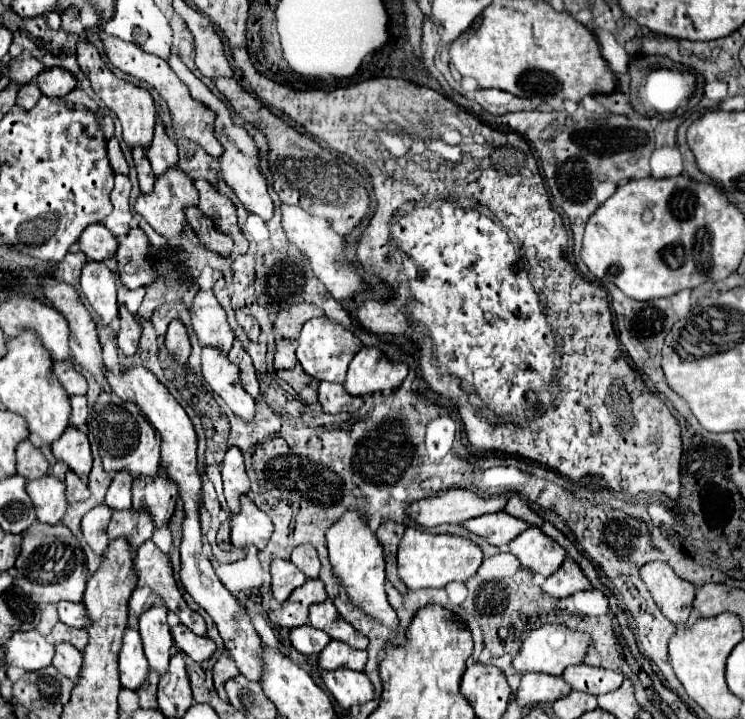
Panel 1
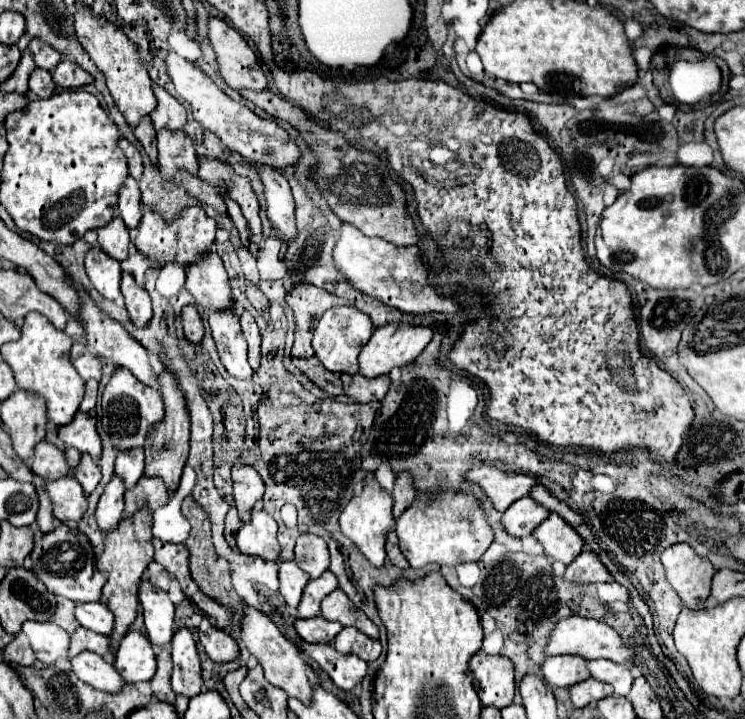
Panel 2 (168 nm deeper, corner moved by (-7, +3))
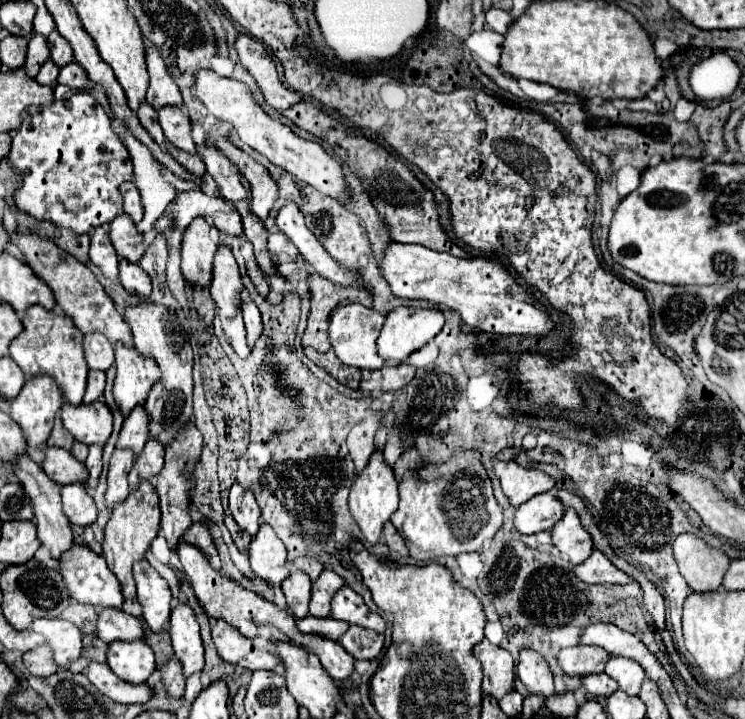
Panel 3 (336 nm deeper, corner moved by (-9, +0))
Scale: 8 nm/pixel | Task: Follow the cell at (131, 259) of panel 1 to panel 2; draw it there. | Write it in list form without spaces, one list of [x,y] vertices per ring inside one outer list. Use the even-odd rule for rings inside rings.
[[[186,206],[184,210],[178,212],[178,216],[174,220],[164,220],[158,212],[148,208],[142,216],[138,230],[140,230],[140,234],[134,240],[136,248],[140,252],[144,252],[152,264],[164,264],[164,262],[176,260],[176,262],[188,266],[188,264],[200,260],[200,256],[212,248],[214,236],[216,236],[216,222],[214,222],[214,218],[210,218],[204,212],[202,206]]]

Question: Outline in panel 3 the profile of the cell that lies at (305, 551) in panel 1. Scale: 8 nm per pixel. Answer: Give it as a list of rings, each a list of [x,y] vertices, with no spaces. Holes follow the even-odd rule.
[[[308,555],[298,557],[298,559],[294,561],[294,567],[300,569],[300,571],[304,571],[304,573],[308,573],[308,577],[310,577],[312,581],[316,581],[318,575],[322,573],[322,569],[324,569],[324,565],[322,565],[316,557],[308,557]]]

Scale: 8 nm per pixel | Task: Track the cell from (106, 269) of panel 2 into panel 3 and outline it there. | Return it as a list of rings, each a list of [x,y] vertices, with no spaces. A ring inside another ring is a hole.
[[[98,227],[92,243],[90,243],[90,261],[108,277],[110,281],[118,279],[118,255],[114,253],[114,247],[108,237],[106,227]]]

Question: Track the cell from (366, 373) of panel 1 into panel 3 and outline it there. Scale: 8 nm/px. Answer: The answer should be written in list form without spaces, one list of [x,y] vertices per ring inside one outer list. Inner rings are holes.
[[[398,307],[388,313],[386,323],[380,331],[380,337],[376,341],[378,355],[386,361],[386,365],[398,365],[406,361],[406,357],[420,347],[424,347],[428,341],[432,341],[444,327],[444,315],[436,309],[410,309],[410,307]]]

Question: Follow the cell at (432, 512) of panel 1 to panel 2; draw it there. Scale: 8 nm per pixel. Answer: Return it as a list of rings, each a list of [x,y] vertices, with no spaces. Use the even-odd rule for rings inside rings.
[[[490,464],[474,466],[468,472],[468,480],[478,482],[486,496],[492,500],[494,508],[504,512],[510,504],[530,494],[530,490],[538,484],[536,478],[518,474],[518,472],[502,472]]]

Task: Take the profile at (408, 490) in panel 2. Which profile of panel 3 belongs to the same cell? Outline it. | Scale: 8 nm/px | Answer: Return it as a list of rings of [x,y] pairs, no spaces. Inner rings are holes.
[[[408,449],[408,451],[404,451],[404,453],[400,455],[400,459],[396,461],[396,465],[394,465],[394,475],[396,475],[398,481],[402,481],[402,477],[404,477],[406,471],[414,471],[414,469],[420,469],[420,467],[422,467],[422,461],[420,461],[418,451],[416,451],[416,449]]]

